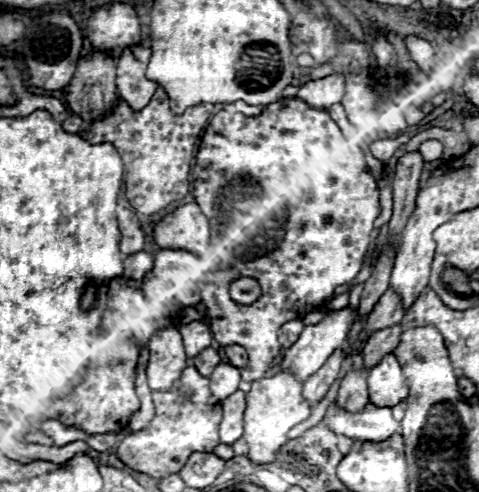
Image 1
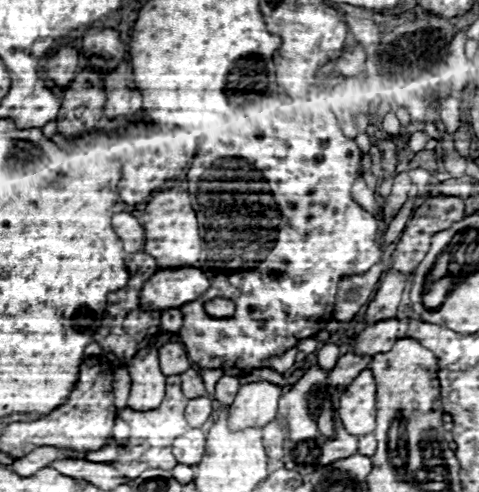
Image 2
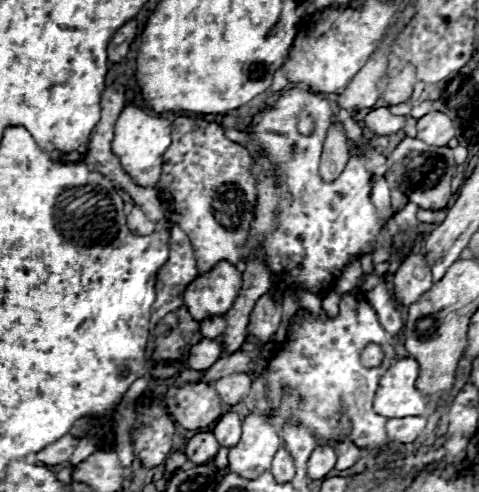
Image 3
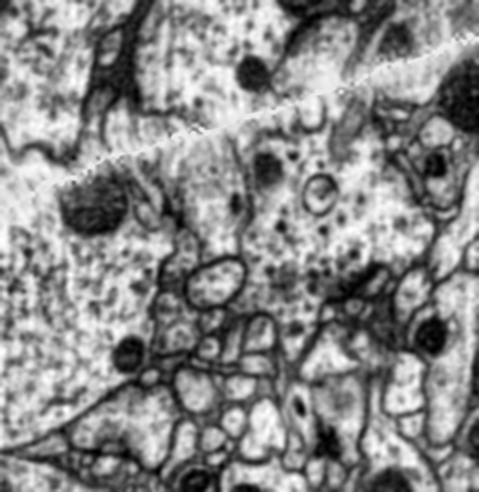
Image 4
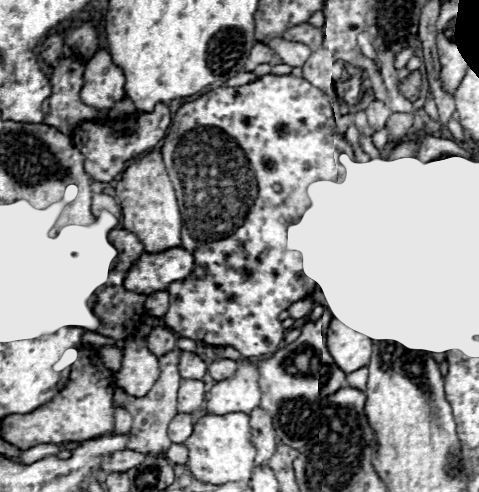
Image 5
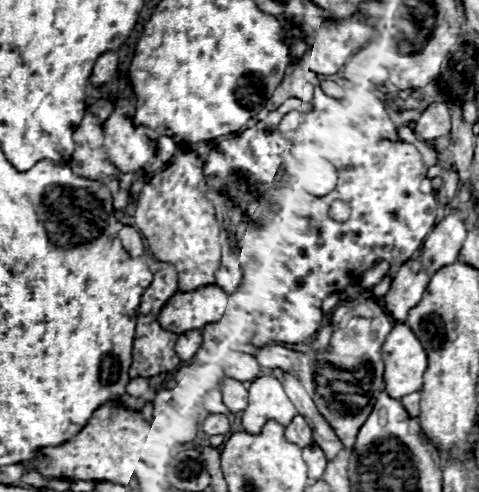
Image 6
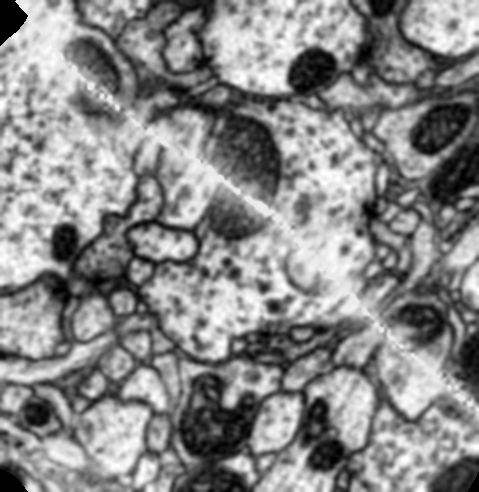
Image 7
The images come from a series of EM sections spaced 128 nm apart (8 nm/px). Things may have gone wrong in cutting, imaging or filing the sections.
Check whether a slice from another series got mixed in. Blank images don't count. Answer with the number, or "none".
none

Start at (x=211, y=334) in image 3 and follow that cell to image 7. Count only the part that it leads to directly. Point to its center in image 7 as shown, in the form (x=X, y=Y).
(x=140, y=270)

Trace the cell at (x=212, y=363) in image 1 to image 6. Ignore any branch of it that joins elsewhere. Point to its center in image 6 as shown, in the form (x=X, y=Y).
(x=241, y=366)

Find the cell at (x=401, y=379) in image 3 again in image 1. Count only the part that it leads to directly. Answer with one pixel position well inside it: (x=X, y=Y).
(x=387, y=386)

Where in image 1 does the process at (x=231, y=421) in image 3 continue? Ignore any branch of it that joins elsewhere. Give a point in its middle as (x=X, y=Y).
(x=225, y=381)

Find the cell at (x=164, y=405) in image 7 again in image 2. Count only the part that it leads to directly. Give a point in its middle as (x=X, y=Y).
(x=257, y=404)

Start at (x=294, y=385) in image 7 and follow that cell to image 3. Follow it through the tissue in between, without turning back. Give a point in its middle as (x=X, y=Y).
(x=414, y=278)

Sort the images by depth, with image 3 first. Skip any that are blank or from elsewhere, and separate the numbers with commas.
3, 4, 6, 7, 5, 2, 1

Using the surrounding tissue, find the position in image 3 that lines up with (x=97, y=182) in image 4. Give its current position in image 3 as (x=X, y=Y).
(x=90, y=189)

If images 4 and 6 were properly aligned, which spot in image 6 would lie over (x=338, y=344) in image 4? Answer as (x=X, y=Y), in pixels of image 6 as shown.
(x=341, y=326)

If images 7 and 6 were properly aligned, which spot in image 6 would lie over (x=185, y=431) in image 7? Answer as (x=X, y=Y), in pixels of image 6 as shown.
(x=325, y=415)

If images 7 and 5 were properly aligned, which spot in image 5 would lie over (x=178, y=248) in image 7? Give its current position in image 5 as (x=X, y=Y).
(x=181, y=269)

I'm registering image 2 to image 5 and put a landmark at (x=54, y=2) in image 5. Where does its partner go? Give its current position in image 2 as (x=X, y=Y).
(x=77, y=21)

